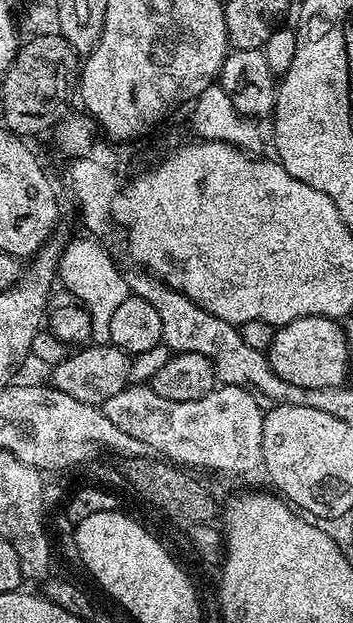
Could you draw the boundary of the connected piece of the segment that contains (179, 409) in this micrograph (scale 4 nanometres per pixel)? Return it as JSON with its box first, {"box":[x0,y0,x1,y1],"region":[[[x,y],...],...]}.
{"box":[102,384,265,472],"region":[[[225,384],[206,394],[206,398],[198,398],[194,402],[170,402],[170,398],[154,394],[150,386],[129,386],[114,394],[114,398],[106,398],[102,411],[114,426],[118,426],[118,430],[130,434],[130,438],[146,442],[146,446],[153,453],[192,470],[213,468],[216,472],[252,472],[261,467],[264,458],[262,422],[265,409],[261,401],[245,388]]]}

